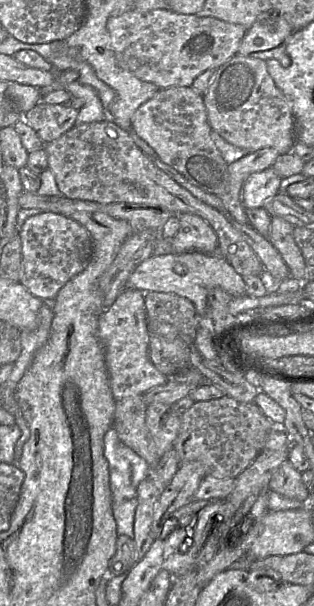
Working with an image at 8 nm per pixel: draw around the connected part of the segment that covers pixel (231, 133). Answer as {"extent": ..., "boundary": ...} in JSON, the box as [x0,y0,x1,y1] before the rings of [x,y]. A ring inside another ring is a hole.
{"extent":[202,54,295,155],"boundary":[[[236,54],[216,69],[213,79],[202,97],[212,130],[230,144],[244,149],[248,153],[262,148],[273,148],[280,155],[292,151],[295,144],[295,128],[291,104],[275,85],[264,60]]]}

